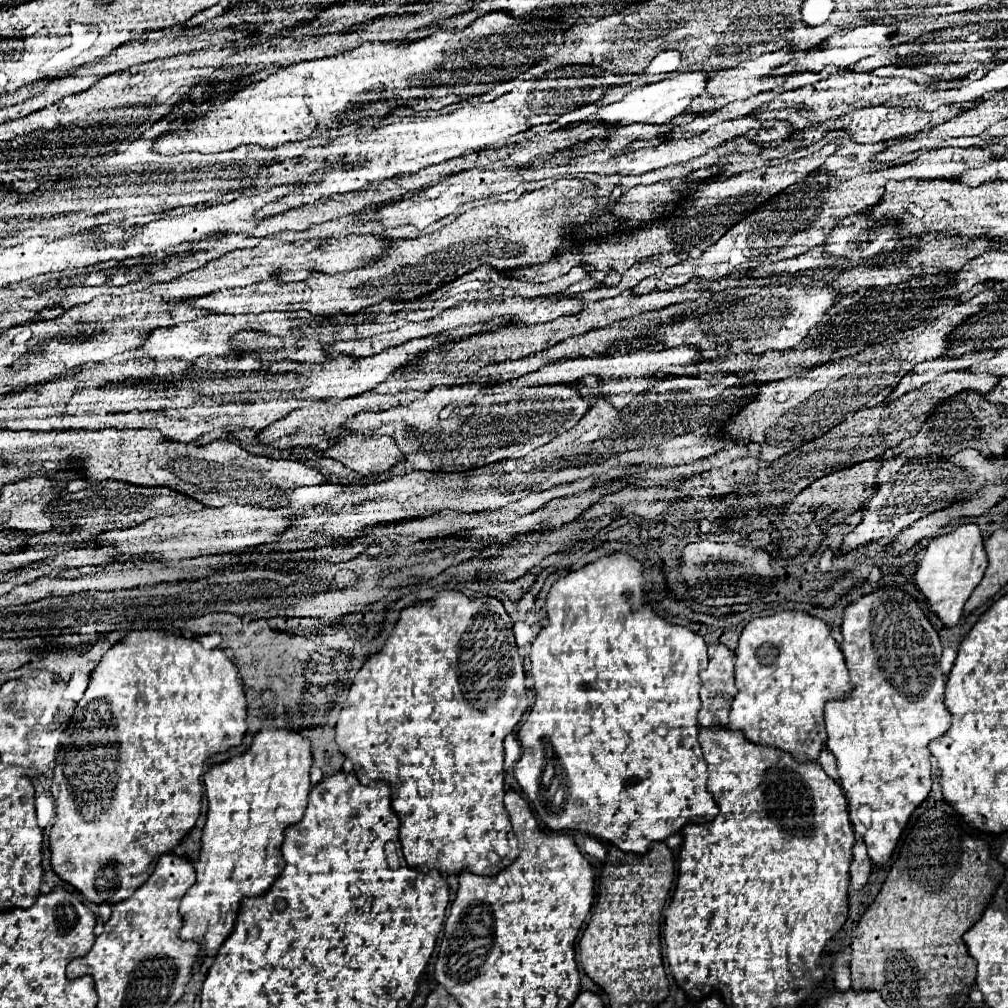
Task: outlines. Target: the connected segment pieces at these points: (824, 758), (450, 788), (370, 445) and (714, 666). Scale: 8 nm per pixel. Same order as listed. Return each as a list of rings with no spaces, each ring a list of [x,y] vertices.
[[[824,749],[822,751],[822,755],[820,755],[820,761],[818,761],[820,765],[822,765],[822,769],[832,777],[832,779],[836,779],[836,763],[834,763],[834,755],[828,751],[828,749]]]
[[[440,591],[434,601],[426,601],[418,607],[404,609],[400,613],[400,619],[388,637],[384,649],[376,655],[372,655],[364,667],[356,673],[354,683],[350,687],[348,699],[344,703],[344,709],[340,711],[338,725],[336,725],[336,745],[342,751],[344,757],[348,757],[354,763],[354,775],[360,779],[362,785],[366,785],[366,779],[382,779],[390,785],[392,793],[392,809],[400,819],[400,843],[404,851],[404,859],[408,867],[414,867],[418,871],[430,871],[436,869],[444,875],[458,875],[462,871],[470,871],[474,875],[490,875],[494,877],[498,871],[506,869],[516,857],[518,857],[518,843],[516,835],[512,831],[508,813],[504,809],[504,739],[510,735],[516,725],[522,721],[522,715],[528,711],[528,689],[524,685],[526,673],[522,659],[518,655],[518,647],[512,633],[512,619],[506,613],[504,605],[494,599],[468,599],[462,593],[456,591]]]
[[[344,435],[336,445],[320,451],[322,457],[340,461],[344,467],[356,471],[362,477],[378,477],[384,471],[390,471],[396,463],[402,463],[406,457],[400,453],[394,439],[384,437],[366,437],[366,435]]]
[[[724,645],[714,647],[714,655],[710,655],[708,669],[700,673],[702,689],[702,709],[698,713],[700,727],[718,729],[726,727],[728,711],[732,707],[734,695],[738,693],[734,685],[734,653]]]

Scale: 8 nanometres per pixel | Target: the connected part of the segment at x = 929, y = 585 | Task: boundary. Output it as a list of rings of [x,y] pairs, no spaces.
[[[974,523],[956,525],[952,533],[930,541],[916,573],[912,575],[912,581],[918,587],[918,591],[924,595],[932,613],[946,627],[954,627],[962,617],[964,603],[968,601],[974,587],[980,583],[986,571],[986,563],[988,559],[984,553],[984,539],[980,535],[980,527]]]

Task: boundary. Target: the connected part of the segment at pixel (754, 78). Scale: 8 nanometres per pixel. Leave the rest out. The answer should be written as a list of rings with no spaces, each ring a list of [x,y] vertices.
[[[786,47],[786,49],[774,51],[774,53],[760,55],[758,59],[752,59],[752,61],[744,61],[744,63],[740,63],[738,67],[713,73],[709,77],[703,94],[696,97],[685,112],[695,115],[716,112],[725,105],[734,102],[734,95],[740,95],[740,99],[746,99],[746,97],[750,97],[750,95],[756,95],[756,93],[762,93],[762,91],[768,91],[768,89],[774,89],[774,87],[782,85],[782,83],[786,81],[786,75],[784,75],[784,77],[768,77],[768,73],[770,73],[772,69],[776,69],[776,67],[792,61],[792,59],[798,57],[798,55],[800,55],[800,51],[794,51],[794,49]]]

